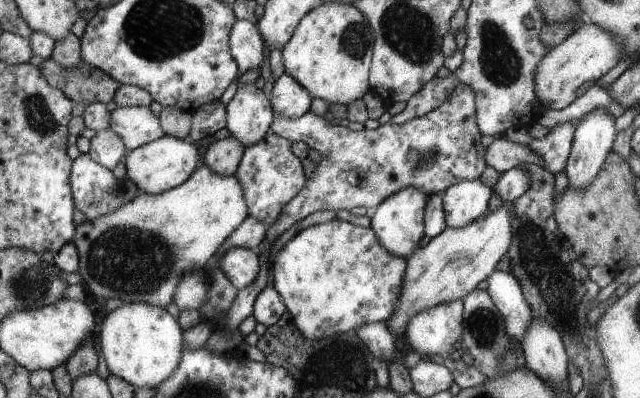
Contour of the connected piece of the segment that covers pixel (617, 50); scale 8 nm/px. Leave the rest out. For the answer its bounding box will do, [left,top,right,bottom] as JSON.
[534,22,623,109]

